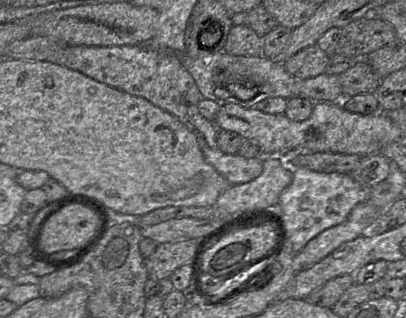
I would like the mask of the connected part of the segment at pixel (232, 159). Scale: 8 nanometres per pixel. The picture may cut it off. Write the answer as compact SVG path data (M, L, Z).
M148 45L90 47L67 46L60 51L56 64L76 70L98 82L142 97L153 105L170 113L196 136L205 160L212 165L230 185L243 184L262 174L264 156L245 158L237 154L226 154L217 144L218 129L203 117L198 103L203 98L193 77L174 53L162 52Z

